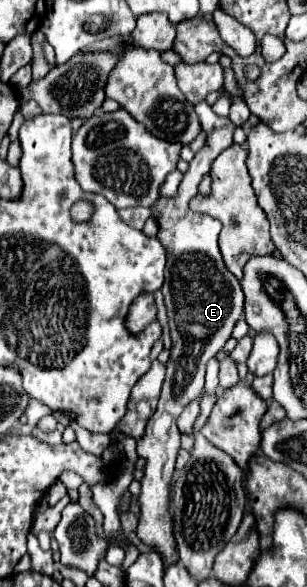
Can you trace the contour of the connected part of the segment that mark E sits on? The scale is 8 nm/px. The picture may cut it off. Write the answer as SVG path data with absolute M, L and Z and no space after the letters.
M206 102L196 104L196 114L200 118L202 130L208 134L206 146L192 158L178 188L178 194L172 198L158 198L154 202L150 210L156 220L148 218L143 228L146 236L156 236L158 232L156 238L164 244L168 254L164 286L160 290L164 294L164 304L168 312L172 350L170 360L166 362L166 380L162 386L158 408L150 418L144 436L136 442L138 456L146 460L144 476L140 480L142 488L138 496L142 516L136 534L142 540L142 544L146 544L148 548L156 550L162 556L164 568L168 568L170 564L178 564L176 542L172 536L172 514L170 514L174 464L180 450L180 432L176 420L184 410L184 406L188 406L202 394L206 362L222 350L244 308L244 294L240 282L234 278L232 272L228 272L222 254L218 250L218 234L222 230L222 224L208 214L198 214L188 208L188 202L198 194L198 184L210 172L210 166L216 160L216 156L232 144L232 134L236 126L230 122L230 118L220 118L214 112L206 112Z

